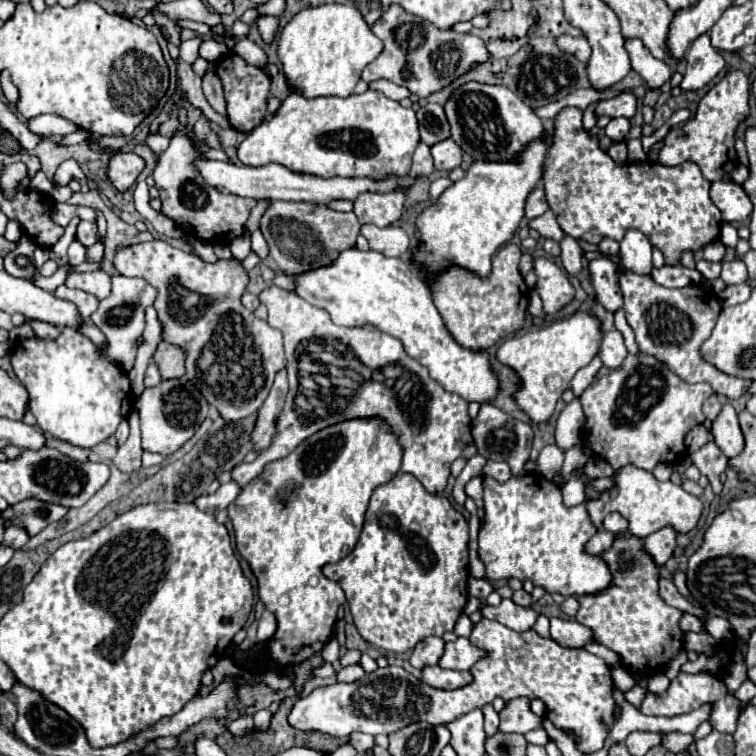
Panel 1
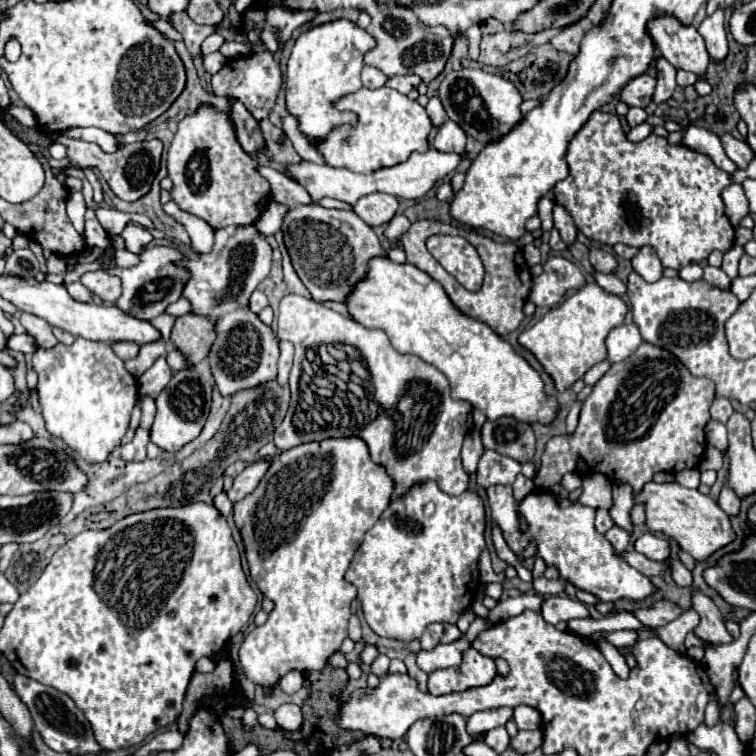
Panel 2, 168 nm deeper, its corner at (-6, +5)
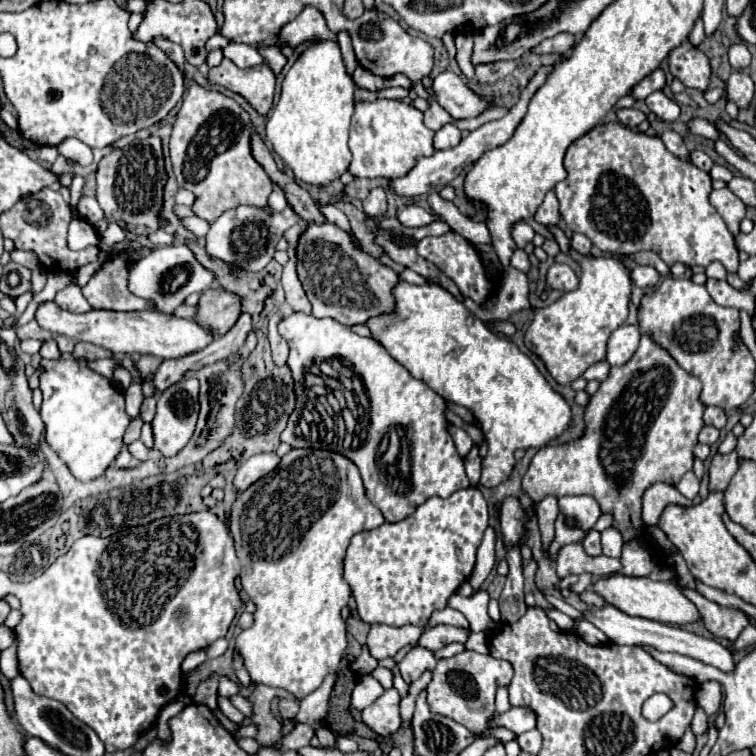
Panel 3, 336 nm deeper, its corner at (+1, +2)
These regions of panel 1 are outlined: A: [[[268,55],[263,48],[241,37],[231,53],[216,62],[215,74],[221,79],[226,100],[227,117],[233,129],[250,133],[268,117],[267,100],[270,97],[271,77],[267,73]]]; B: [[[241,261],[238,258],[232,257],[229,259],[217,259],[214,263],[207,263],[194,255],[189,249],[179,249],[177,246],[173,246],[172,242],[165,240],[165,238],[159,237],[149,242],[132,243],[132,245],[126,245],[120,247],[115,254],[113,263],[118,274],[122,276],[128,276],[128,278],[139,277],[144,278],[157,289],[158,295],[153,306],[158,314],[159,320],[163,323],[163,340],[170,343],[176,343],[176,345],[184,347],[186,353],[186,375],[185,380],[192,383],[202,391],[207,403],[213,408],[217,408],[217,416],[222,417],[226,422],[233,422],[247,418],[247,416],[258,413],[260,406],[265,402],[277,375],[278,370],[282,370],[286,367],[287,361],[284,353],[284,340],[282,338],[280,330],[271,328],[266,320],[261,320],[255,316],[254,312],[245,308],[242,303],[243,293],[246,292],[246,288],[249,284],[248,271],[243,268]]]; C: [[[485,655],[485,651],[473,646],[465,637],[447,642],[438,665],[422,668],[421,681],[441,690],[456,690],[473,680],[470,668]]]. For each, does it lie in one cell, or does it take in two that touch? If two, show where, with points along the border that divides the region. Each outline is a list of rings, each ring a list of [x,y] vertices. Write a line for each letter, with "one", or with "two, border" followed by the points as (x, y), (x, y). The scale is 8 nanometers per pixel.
A: two, border (231, 52), (248, 62), (265, 70)
B: one
C: two, border (438, 665), (454, 669), (469, 671)

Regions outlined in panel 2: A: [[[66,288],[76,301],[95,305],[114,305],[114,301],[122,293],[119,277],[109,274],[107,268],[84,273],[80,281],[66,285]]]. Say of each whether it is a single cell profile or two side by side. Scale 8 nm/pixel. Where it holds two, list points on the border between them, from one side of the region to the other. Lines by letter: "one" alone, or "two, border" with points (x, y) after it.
A: two, border (79, 282), (84, 284), (104, 303)

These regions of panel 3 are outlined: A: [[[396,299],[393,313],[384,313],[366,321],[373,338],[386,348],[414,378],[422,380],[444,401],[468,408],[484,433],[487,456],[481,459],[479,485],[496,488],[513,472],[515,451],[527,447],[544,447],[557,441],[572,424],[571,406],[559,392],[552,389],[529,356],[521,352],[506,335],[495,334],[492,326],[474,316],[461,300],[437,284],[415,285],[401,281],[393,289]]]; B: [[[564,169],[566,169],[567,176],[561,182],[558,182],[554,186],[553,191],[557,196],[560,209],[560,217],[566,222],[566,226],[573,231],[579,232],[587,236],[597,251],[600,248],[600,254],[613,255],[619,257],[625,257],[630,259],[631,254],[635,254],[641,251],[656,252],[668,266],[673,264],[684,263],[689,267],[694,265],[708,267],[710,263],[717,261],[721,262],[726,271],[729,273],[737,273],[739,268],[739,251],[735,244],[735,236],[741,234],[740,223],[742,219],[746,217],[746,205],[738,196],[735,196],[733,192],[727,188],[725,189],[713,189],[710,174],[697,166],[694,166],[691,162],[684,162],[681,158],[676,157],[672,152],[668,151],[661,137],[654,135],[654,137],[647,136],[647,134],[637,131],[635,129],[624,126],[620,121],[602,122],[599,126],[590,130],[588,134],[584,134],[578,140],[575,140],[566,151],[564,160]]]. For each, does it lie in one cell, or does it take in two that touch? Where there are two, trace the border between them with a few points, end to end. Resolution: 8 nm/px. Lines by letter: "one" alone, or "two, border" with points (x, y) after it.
A: one
B: two, border (712, 188), (708, 195), (708, 201), (734, 236)

